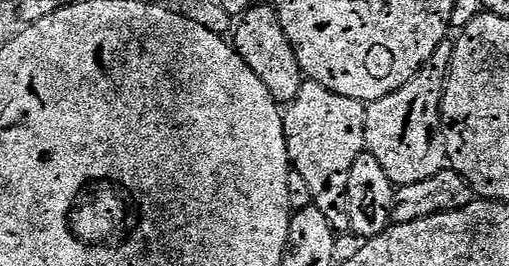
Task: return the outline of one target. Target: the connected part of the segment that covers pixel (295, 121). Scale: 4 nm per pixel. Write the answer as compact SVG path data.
M308 80L300 87L299 96L283 111L284 135L291 169L312 193L311 205L318 207L333 228L345 221L345 207L341 203L339 206L336 201L339 198L341 201L347 195L350 168L354 168L354 160L358 160L358 156L366 150L365 109L365 103L338 96L322 84Z

